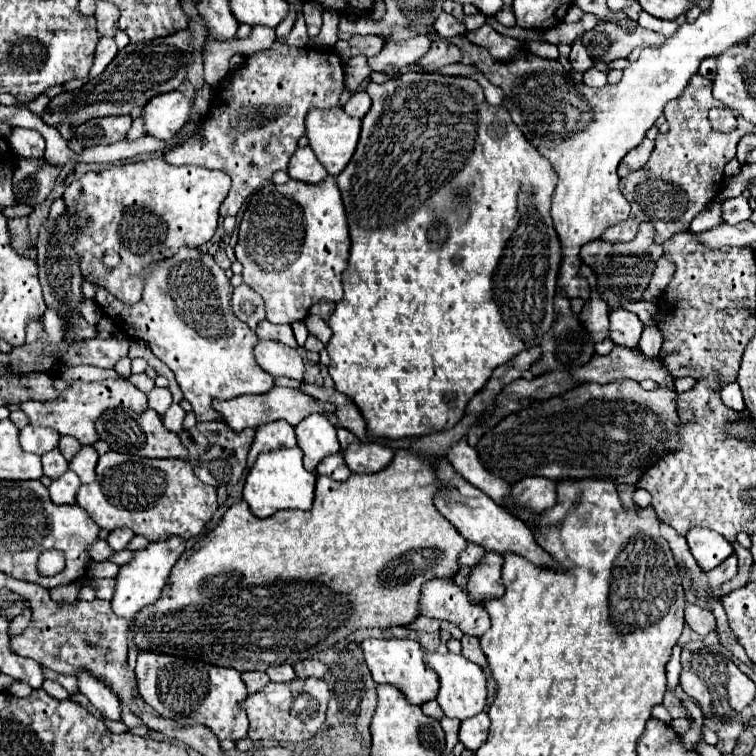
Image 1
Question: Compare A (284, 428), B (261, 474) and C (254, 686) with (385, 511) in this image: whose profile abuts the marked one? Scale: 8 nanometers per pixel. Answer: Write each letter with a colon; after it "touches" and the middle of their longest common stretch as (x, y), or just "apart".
A: apart
B: touches (283, 508)
C: touches (253, 670)

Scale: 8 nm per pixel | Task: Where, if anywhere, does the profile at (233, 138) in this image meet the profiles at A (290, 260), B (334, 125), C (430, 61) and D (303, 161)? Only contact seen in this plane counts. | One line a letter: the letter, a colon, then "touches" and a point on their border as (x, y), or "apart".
A: touches (257, 190)
B: touches (312, 109)
C: apart
D: touches (290, 157)

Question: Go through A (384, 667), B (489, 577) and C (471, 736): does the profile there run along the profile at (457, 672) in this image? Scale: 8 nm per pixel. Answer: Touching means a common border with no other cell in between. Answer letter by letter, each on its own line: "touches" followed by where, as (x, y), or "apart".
A: touches (434, 672)
B: apart
C: touches (473, 715)

